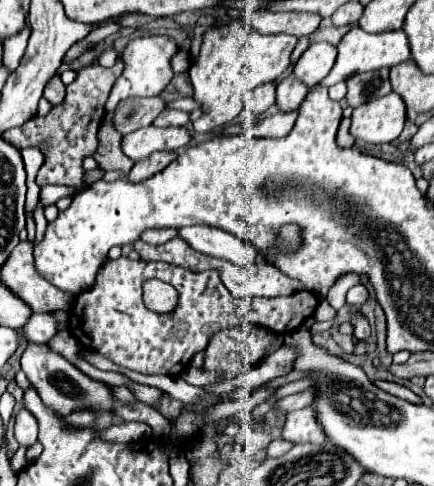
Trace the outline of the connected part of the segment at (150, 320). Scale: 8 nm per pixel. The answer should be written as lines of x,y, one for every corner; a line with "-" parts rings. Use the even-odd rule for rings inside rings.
118,258
106,260
96,276
96,284
78,294
76,304
68,314
68,330
83,347
96,350
118,366
140,374
177,377
189,366
190,354
204,350
202,344
208,344
208,338
220,328
258,322
258,314
252,314
252,302
252,298
232,298
218,272
190,272
164,262
-
148,278
168,282
178,290
178,308
172,314
160,316
144,308
142,284

